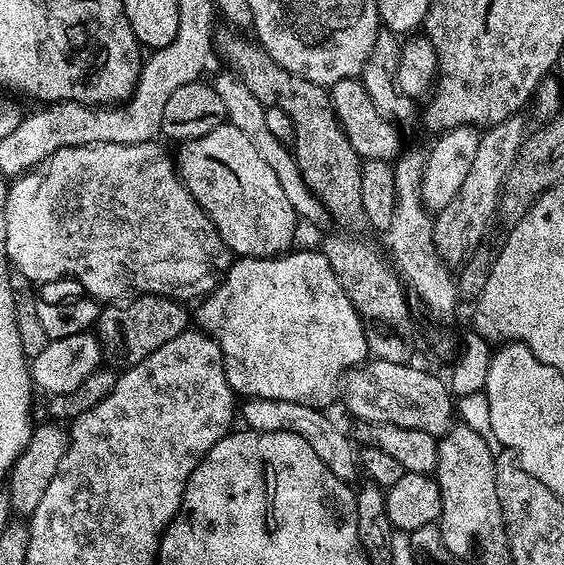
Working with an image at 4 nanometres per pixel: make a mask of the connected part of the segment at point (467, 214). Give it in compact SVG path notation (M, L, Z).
M515 115L500 123L489 126L481 134L476 159L461 184L460 191L453 196L452 203L436 213L434 217L434 238L443 261L451 267L458 267L474 256L479 245L486 240L487 232L498 211L498 197L502 193L502 184L528 136L528 128Z

